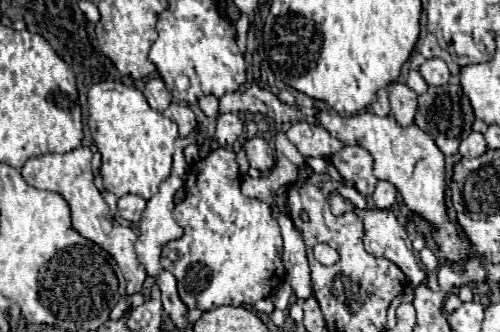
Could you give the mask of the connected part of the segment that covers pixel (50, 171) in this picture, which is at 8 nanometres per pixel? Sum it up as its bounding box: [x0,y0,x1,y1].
[21,147,145,295]

